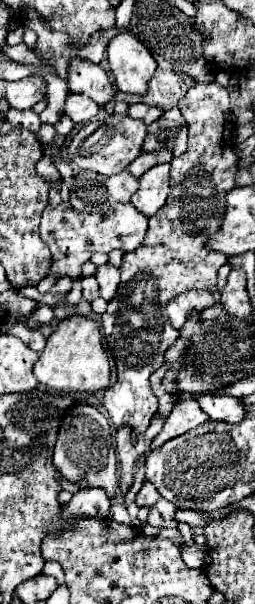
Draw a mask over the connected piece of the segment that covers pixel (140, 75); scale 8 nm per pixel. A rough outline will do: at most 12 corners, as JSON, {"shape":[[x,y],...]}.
{"shape":[[130,32],[108,44],[120,92],[146,94],[156,60]]}

